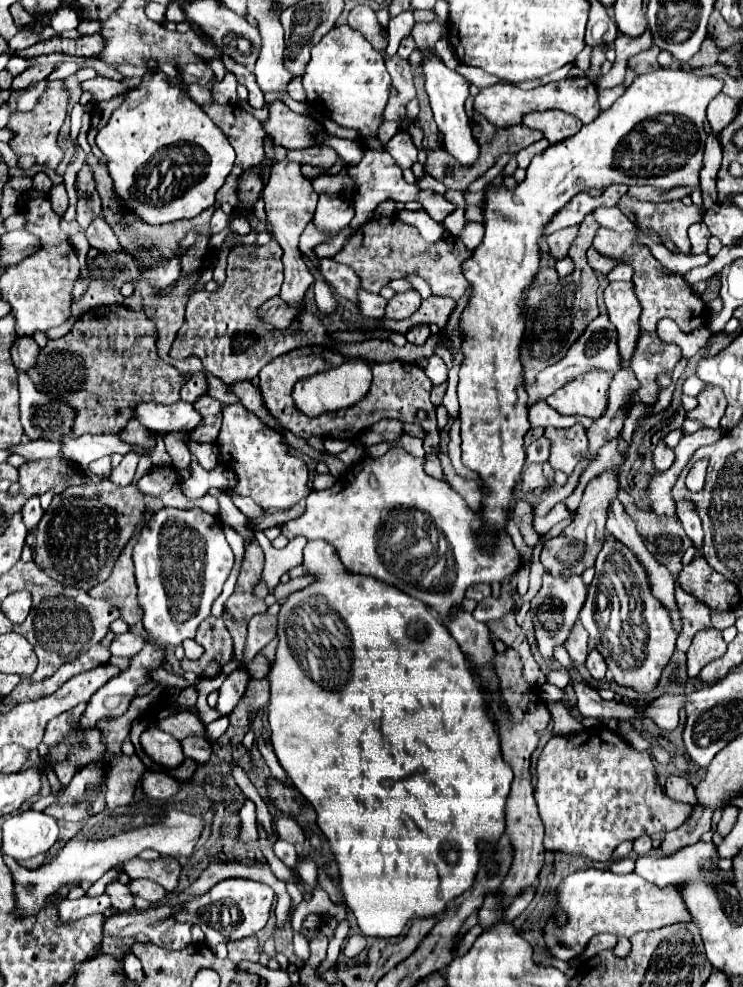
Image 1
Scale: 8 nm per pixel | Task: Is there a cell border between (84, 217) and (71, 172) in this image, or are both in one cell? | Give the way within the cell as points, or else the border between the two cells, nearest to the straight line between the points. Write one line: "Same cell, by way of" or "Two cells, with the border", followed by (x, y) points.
Two cells, with the border (76, 206), (79, 201), (79, 194), (77, 193), (77, 175), (82, 170), (84, 164), (86, 164)

